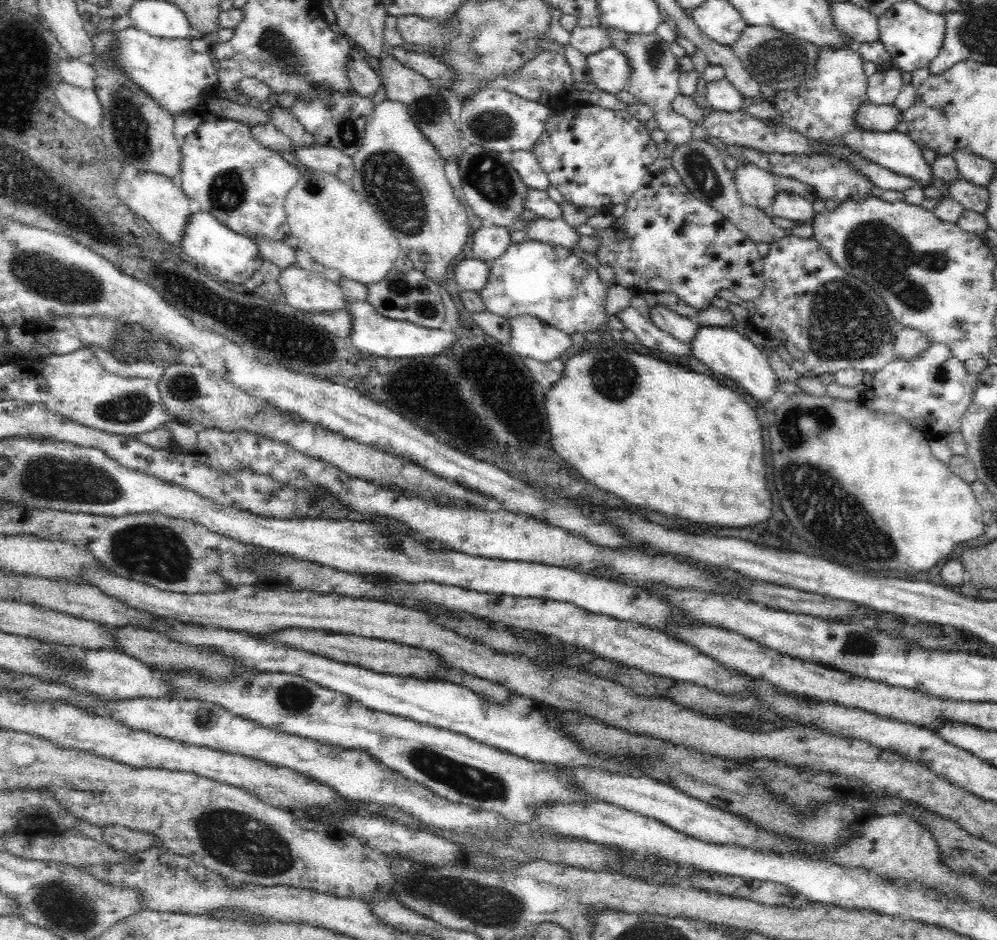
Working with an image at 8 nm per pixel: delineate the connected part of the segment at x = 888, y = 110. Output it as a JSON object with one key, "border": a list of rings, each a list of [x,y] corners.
{"border":[[[868,102],[856,110],[854,124],[858,130],[864,130],[864,132],[894,132],[900,114],[902,112],[894,104],[876,106]]]}

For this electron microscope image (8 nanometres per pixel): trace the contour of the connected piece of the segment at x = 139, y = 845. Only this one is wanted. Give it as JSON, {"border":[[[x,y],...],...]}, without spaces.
{"border":[[[102,826],[100,830],[104,832],[104,838],[110,846],[114,846],[116,850],[126,852],[126,854],[146,852],[158,840],[156,836],[152,836],[148,832],[138,832],[138,830],[124,828],[124,826]]]}

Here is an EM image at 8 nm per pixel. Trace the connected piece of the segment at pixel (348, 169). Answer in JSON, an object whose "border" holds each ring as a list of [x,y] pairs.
{"border":[[[314,144],[308,148],[294,146],[294,154],[298,162],[304,166],[304,170],[310,170],[310,172],[326,172],[336,176],[342,182],[348,182],[356,174],[354,158],[346,156],[342,150],[332,146],[320,146],[320,144]]]}

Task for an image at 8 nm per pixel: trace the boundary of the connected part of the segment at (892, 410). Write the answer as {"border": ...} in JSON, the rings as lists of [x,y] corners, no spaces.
{"border":[[[938,342],[928,344],[926,350],[912,360],[896,358],[894,362],[884,366],[878,374],[872,376],[870,392],[870,400],[864,404],[866,410],[906,418],[906,422],[922,434],[934,432],[938,436],[962,432],[962,416],[974,396],[974,388],[968,380],[964,362],[952,356],[946,344]]]}

